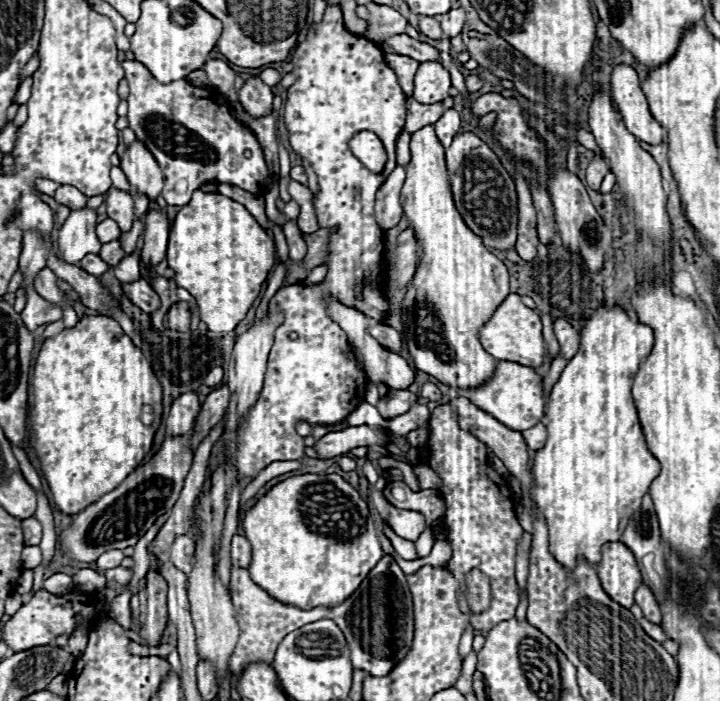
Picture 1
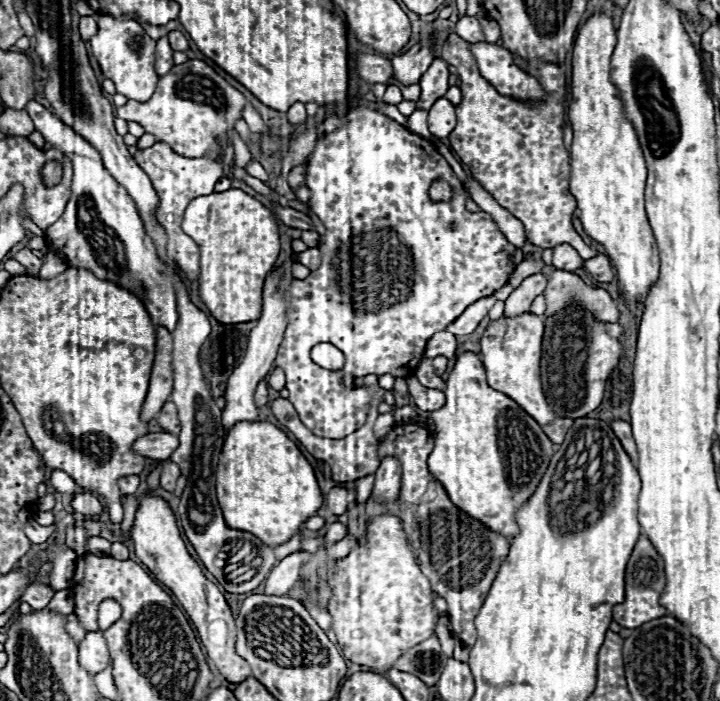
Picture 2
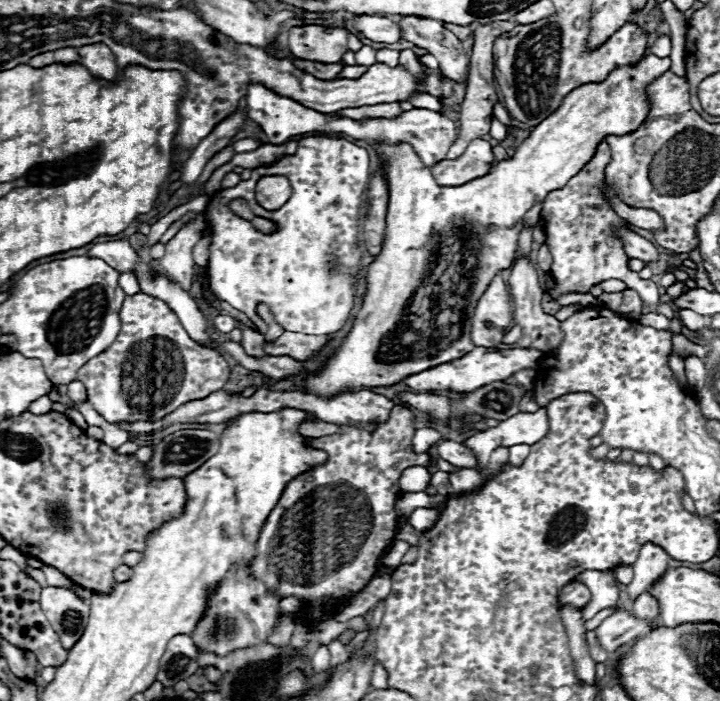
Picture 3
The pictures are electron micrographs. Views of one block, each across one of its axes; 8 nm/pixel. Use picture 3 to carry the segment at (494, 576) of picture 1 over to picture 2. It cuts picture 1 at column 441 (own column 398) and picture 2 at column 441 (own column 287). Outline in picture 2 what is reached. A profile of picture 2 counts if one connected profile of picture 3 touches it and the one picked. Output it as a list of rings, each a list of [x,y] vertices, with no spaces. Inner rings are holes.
[[[404,424],[396,426],[384,440],[380,440],[378,456],[396,456],[402,464],[400,496],[396,506],[392,506],[392,512],[402,518],[410,548],[422,572],[428,576],[432,590],[448,602],[448,618],[454,632],[466,646],[472,646],[476,642],[474,618],[484,604],[484,596],[488,594],[504,556],[508,556],[508,538],[484,528],[470,516],[462,516],[462,512],[448,500],[444,488],[434,480],[426,466],[432,448],[434,440],[426,428]]]

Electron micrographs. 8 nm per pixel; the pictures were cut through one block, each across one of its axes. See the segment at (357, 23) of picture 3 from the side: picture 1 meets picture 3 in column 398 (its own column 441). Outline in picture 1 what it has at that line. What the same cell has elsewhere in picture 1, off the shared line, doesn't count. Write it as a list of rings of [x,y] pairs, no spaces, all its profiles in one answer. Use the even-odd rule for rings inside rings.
[[[420,16],[418,28],[428,38],[434,38],[434,40],[444,40],[446,38],[444,32],[442,32],[442,28],[440,28],[440,24],[438,24],[438,20],[434,20],[432,16]]]

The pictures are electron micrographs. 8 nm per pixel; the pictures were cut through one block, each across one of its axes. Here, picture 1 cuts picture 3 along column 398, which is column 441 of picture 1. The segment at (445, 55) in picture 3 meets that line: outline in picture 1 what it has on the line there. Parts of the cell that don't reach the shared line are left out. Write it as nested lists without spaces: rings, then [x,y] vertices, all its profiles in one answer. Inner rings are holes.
[[[462,8],[450,10],[444,16],[438,16],[438,22],[440,22],[444,34],[448,38],[454,38],[454,36],[458,36],[462,32],[462,26],[464,26],[464,10]]]

